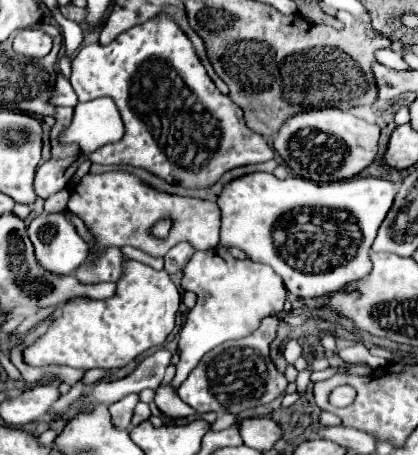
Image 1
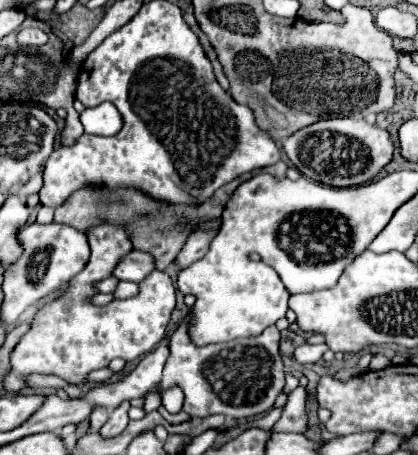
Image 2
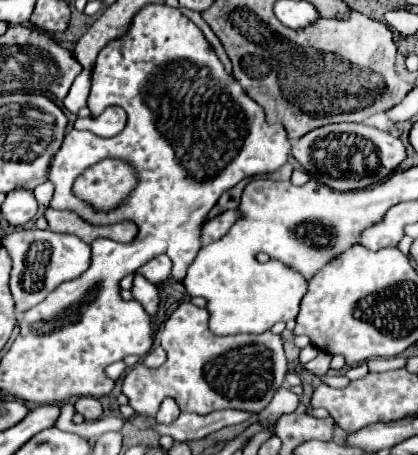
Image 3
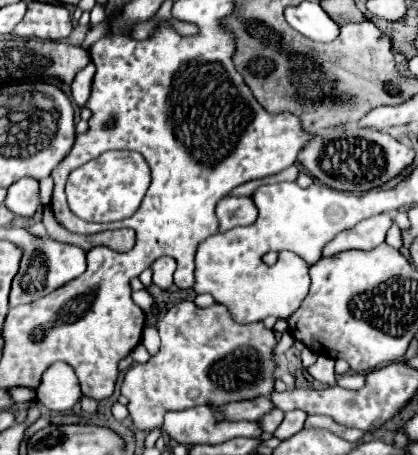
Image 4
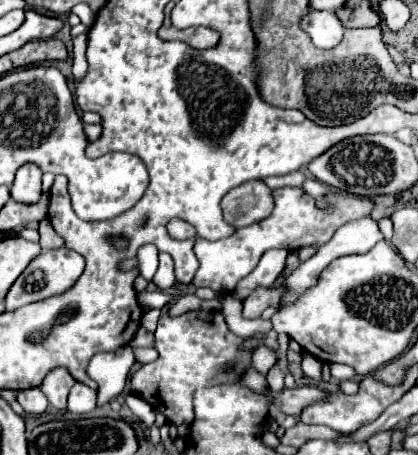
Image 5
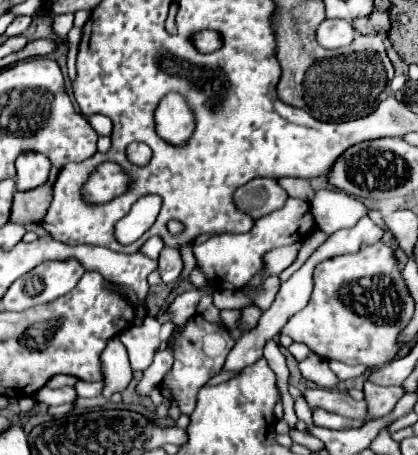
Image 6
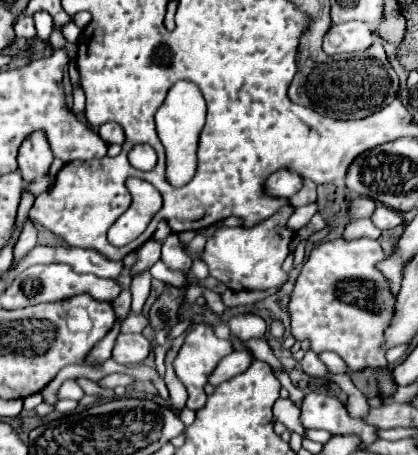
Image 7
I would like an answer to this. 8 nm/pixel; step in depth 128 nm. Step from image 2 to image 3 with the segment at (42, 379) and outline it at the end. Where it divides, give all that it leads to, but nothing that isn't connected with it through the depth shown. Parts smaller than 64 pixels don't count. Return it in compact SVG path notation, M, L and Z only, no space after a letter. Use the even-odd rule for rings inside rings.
M82 396L82 398L78 398L78 402L76 402L76 412L80 412L86 420L98 420L100 416L102 416L102 404L100 404L100 400L98 398L88 398L88 396Z

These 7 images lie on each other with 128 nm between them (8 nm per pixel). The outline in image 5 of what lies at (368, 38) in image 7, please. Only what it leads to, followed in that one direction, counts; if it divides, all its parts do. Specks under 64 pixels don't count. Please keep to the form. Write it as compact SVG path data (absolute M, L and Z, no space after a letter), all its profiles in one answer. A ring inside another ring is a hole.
M320 10L308 12L308 16L304 16L302 20L302 28L308 32L314 46L324 50L338 46L344 36L344 26L332 12L320 12Z

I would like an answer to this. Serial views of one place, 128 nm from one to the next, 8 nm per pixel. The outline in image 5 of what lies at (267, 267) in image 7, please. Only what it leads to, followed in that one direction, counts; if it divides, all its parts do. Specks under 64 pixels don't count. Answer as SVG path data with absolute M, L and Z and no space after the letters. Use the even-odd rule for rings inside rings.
M280 188L274 190L274 200L276 200L276 208L274 212L252 224L246 228L238 228L232 236L224 238L224 240L204 240L196 236L196 231L189 223L174 218L167 225L170 236L174 239L195 238L196 246L194 246L194 254L200 262L200 268L196 270L196 276L192 280L192 284L196 288L200 286L208 286L214 292L232 292L236 288L236 284L248 276L256 262L260 260L260 256L270 250L270 248L286 248L286 250L298 250L302 246L322 246L324 242L328 242L336 228L342 226L344 222L350 220L358 220L364 216L370 216L372 210L372 202L366 198L356 198L352 194L338 194L338 196L328 196L330 200L330 210L320 210L316 208L316 202L312 196L308 196L302 188Z

